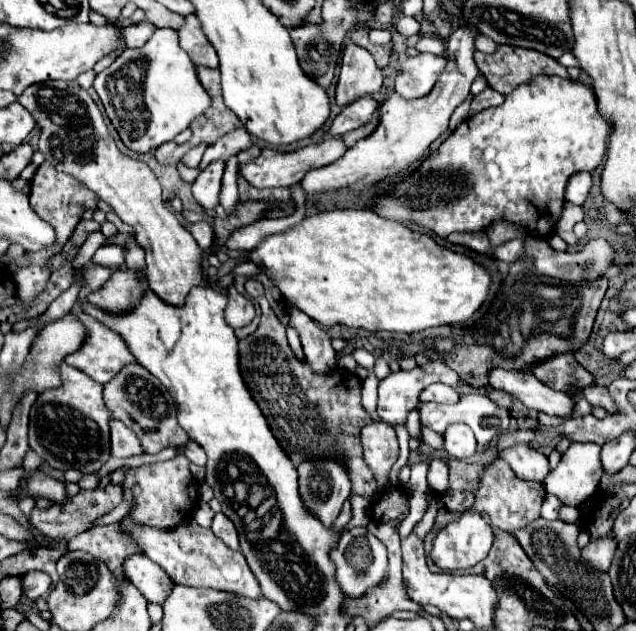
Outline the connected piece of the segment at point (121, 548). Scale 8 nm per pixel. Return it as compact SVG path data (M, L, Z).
M103 525L103 527L91 527L83 533L79 533L77 537L73 537L69 541L69 549L81 549L91 553L93 557L101 559L107 563L107 567L117 575L123 577L123 561L125 557L133 555L133 553L141 553L137 549L137 545L125 537L117 525Z

